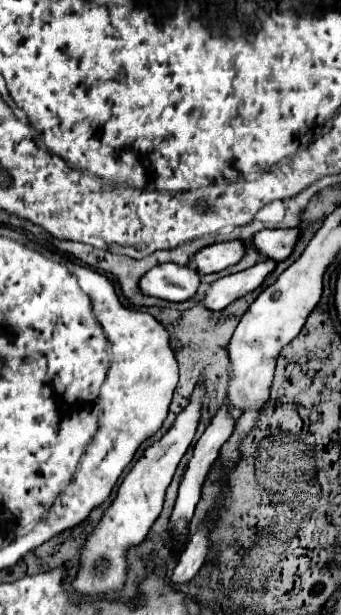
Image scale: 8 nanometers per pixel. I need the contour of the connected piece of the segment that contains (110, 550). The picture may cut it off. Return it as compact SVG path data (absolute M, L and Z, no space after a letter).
M198 381L196 389L190 397L190 403L180 411L180 415L174 419L172 427L158 441L154 441L150 447L146 447L142 457L132 467L130 475L126 475L126 479L122 481L116 501L108 507L102 521L96 525L96 529L88 537L86 547L82 549L82 559L80 559L82 565L80 565L78 577L74 579L74 587L80 593L98 595L98 593L122 589L122 585L126 581L126 549L142 543L144 537L148 535L148 529L160 515L166 487L170 485L172 475L174 475L182 455L188 451L188 447L194 439L202 403L204 403L204 381Z

